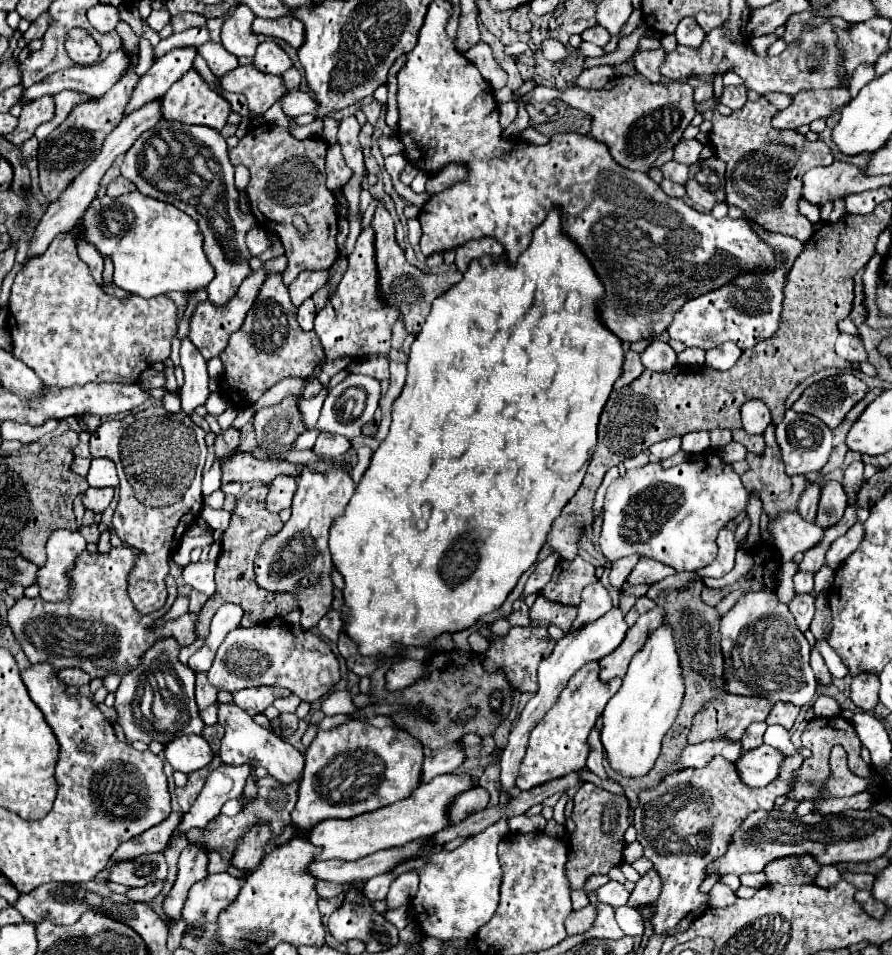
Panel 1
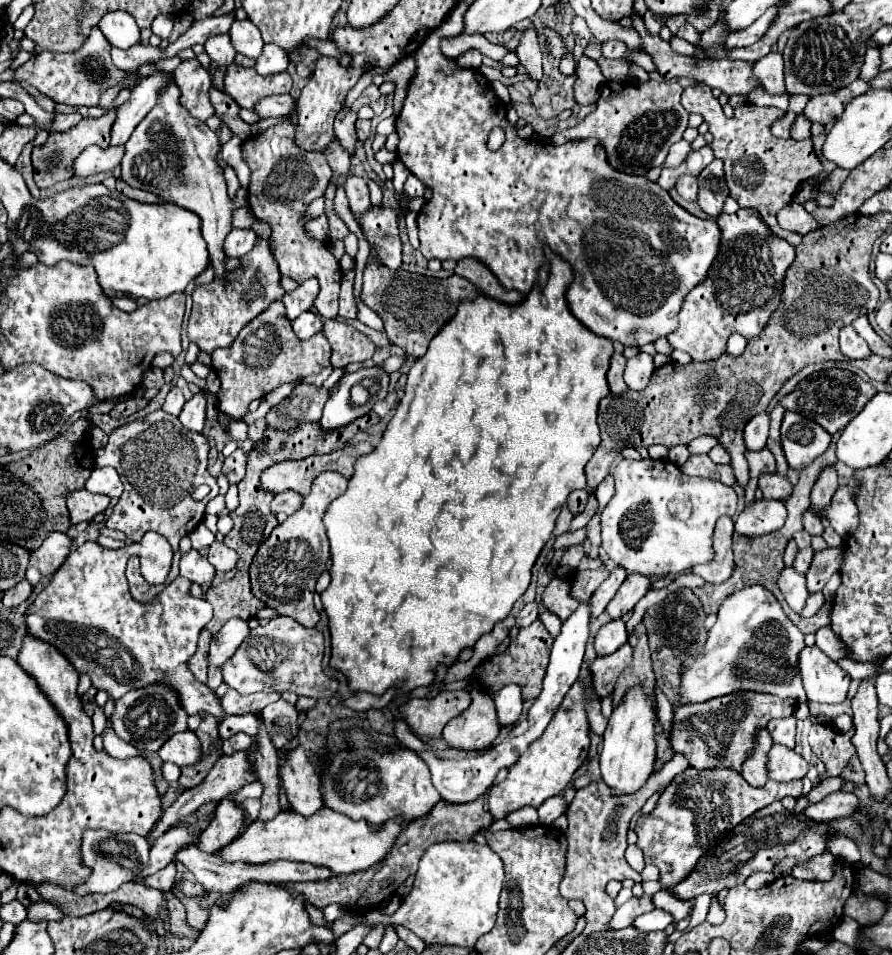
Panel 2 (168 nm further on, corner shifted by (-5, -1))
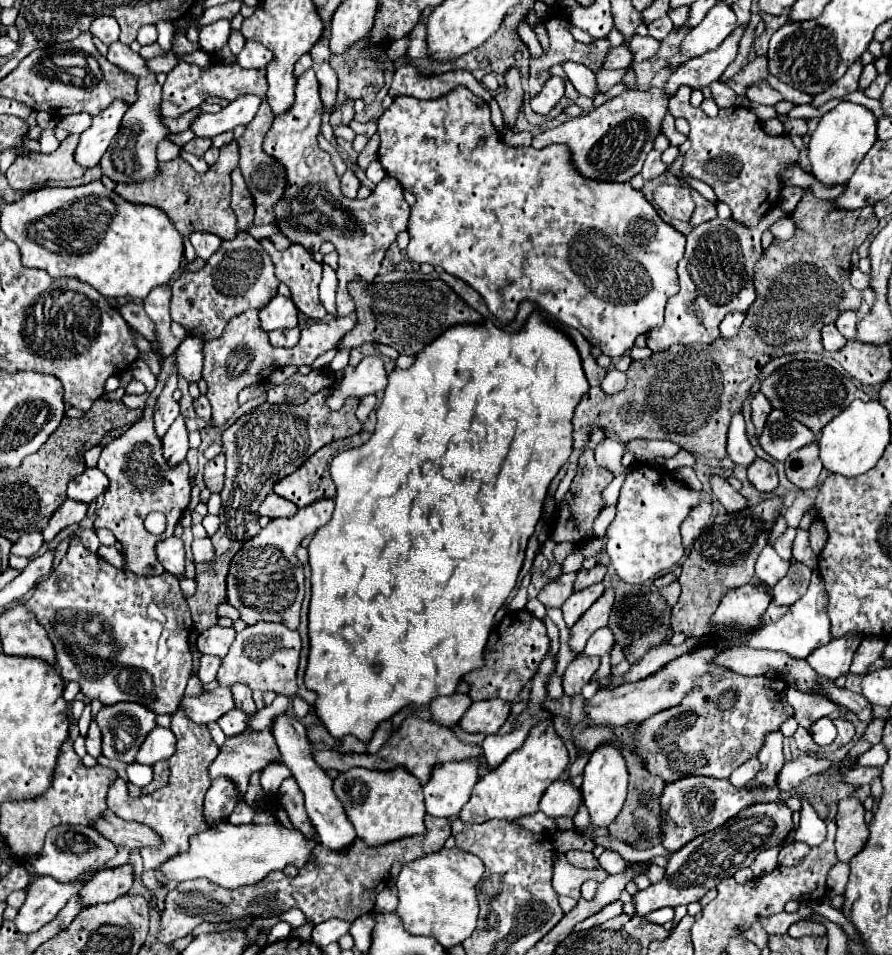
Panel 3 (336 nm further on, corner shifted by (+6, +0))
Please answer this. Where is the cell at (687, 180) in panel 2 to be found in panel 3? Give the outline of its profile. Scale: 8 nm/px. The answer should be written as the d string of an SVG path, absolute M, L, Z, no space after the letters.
M660 184L654 190L652 204L676 220L690 220L694 212L694 200L690 190L682 184Z

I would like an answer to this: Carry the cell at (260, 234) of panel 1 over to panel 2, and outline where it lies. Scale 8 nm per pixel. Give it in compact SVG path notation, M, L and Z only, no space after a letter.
M233 229L225 241L225 253L229 257L243 257L255 247L255 241L257 241L257 235L253 229L245 229L245 231Z

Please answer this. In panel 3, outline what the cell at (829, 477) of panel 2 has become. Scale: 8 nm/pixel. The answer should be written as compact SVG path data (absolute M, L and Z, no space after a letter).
M812 442L812 444L792 452L792 456L788 456L788 460L784 462L784 470L786 470L788 480L796 488L800 488L800 490L814 488L818 474L822 470L820 456L818 456L818 444Z

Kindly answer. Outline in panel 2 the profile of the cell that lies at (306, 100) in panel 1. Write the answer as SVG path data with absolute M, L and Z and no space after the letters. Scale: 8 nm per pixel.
M289 93L265 97L261 103L255 105L255 111L259 113L259 117L287 117L291 115L291 111L295 111L295 97L291 97Z

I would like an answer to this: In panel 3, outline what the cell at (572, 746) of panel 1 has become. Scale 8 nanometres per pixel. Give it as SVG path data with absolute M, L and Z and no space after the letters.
M544 720L536 724L522 748L512 752L500 768L494 772L488 772L482 780L476 782L476 788L472 790L472 796L468 804L460 810L460 820L480 824L492 818L502 818L502 820L516 820L528 814L538 812L538 802L544 790L562 776L562 772L568 766L568 752L556 730L552 728L552 720Z

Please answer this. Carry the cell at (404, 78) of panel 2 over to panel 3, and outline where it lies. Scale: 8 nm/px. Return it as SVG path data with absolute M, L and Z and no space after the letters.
M402 66L394 72L394 80L390 84L388 94L392 98L396 96L414 96L420 100L436 100L452 92L454 88L464 86L472 94L480 96L482 100L490 102L492 94L468 72L468 70L454 70L440 76L422 76L414 66Z

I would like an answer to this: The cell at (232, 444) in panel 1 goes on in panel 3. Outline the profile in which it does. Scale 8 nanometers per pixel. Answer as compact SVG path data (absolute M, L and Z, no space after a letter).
M218 454L204 466L204 484L214 494L218 494L224 484L224 462L224 454Z

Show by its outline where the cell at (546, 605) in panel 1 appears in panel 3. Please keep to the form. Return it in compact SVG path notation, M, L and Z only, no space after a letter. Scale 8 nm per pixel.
M576 572L572 574L562 574L560 578L552 580L550 584L546 584L542 588L542 592L538 594L538 600L544 606L554 606L560 608L564 604L564 600L574 592L574 580L576 580Z

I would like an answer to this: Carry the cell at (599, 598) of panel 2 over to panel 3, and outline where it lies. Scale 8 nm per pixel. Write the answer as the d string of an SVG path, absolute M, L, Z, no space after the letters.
M592 584L580 592L574 592L564 604L562 604L562 614L564 614L564 622L568 626L574 626L578 622L578 618L602 596L604 592L604 584Z

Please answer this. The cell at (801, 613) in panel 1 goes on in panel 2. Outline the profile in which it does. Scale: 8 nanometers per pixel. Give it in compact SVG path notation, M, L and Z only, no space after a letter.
M785 567L781 577L779 577L779 589L781 589L785 601L789 603L789 607L795 613L803 611L803 605L805 605L805 601L809 597L803 575L795 573L795 569L791 569L791 567Z

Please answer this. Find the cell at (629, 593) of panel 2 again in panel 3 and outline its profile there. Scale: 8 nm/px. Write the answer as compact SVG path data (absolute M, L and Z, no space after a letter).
M606 590L592 606L590 610L586 610L586 614L570 628L570 638L568 638L568 646L570 652L574 654L582 654L586 640L602 626L608 624L608 614L612 610L614 604L614 592Z

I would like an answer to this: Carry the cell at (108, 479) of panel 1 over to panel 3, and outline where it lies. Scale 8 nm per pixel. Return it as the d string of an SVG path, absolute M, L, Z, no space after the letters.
M86 468L80 476L70 480L66 496L70 500L90 504L94 498L104 494L106 488L108 488L108 478L98 468Z

